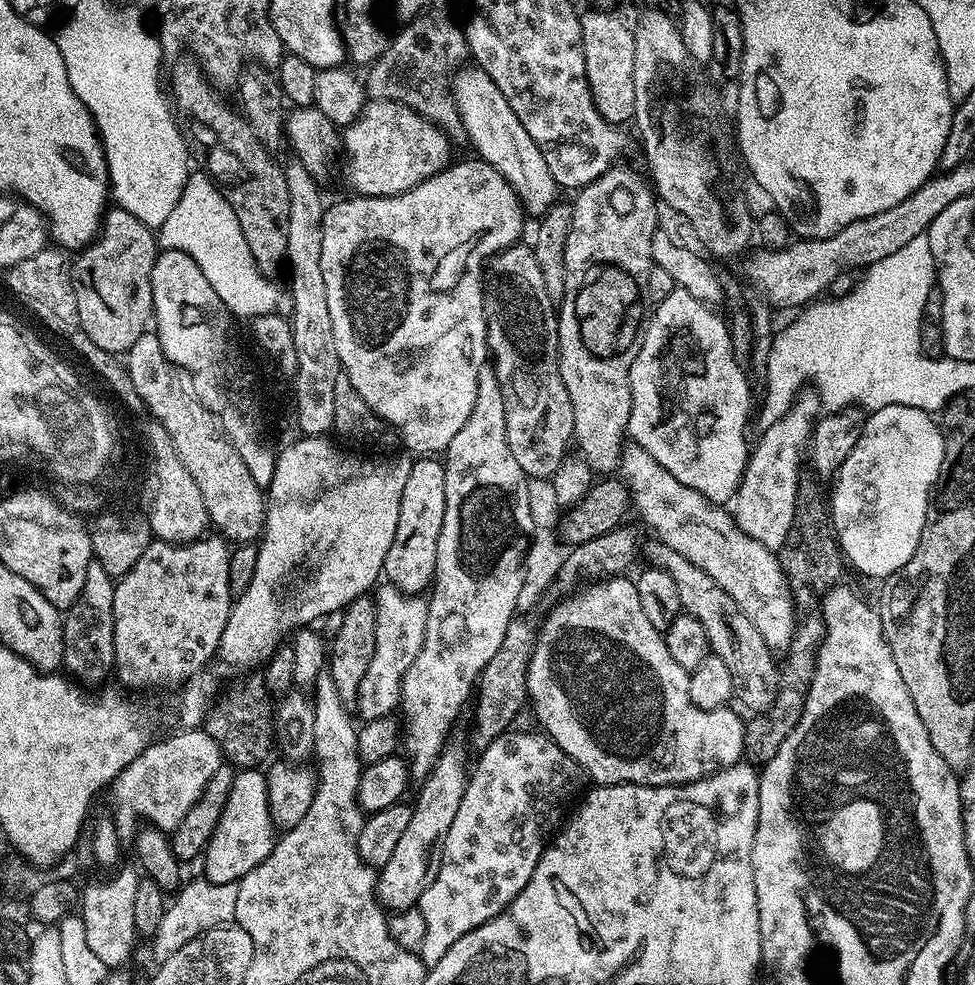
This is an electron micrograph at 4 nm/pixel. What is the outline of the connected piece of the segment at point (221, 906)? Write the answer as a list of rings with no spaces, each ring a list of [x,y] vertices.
[[[197,878],[187,884],[188,881],[171,897],[170,903],[162,914],[162,922],[158,926],[156,935],[151,937],[152,952],[156,955],[157,961],[165,960],[170,954],[182,950],[182,946],[186,946],[186,942],[199,936],[205,928],[217,928],[223,924],[233,923],[236,919],[238,883],[210,882]]]

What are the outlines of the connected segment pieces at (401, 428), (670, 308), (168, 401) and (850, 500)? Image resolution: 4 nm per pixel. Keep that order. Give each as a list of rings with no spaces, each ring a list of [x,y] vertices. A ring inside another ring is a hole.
[[[471,158],[449,163],[438,174],[426,178],[418,186],[393,196],[349,195],[349,200],[329,203],[322,222],[322,278],[326,281],[326,303],[330,306],[330,322],[334,322],[334,346],[338,346],[338,358],[343,375],[350,378],[350,386],[362,394],[362,402],[374,410],[374,414],[395,428],[402,444],[412,454],[440,454],[454,442],[454,434],[466,426],[470,410],[474,410],[474,398],[478,398],[478,370],[489,359],[488,327],[484,313],[485,265],[496,253],[517,243],[524,232],[526,213],[520,197],[510,186],[508,179],[485,160]]]
[[[681,288],[655,305],[644,329],[638,358],[634,358],[634,366],[630,366],[632,405],[627,435],[631,443],[642,446],[650,458],[666,466],[678,482],[724,506],[735,497],[748,464],[750,440],[744,437],[744,431],[748,428],[748,415],[751,412],[753,415],[754,404],[752,408],[749,373],[737,362],[725,317],[716,311],[715,307],[698,302],[694,294],[686,294]]]
[[[155,331],[145,332],[126,354],[126,371],[130,382],[134,382],[134,390],[144,400],[144,408],[149,412],[155,423],[162,425],[166,434],[170,434],[170,442],[174,442],[174,450],[178,450],[178,458],[182,458],[182,466],[190,470],[190,478],[198,482],[198,490],[202,490],[202,502],[206,502],[208,523],[219,535],[233,545],[250,544],[259,541],[264,530],[264,509],[266,507],[266,492],[254,482],[246,462],[238,454],[225,431],[220,426],[215,414],[198,398],[192,385],[192,375],[185,368],[180,368],[162,350],[162,342]]]
[[[886,406],[885,408],[875,409],[865,419],[862,426],[862,434],[858,438],[858,442],[854,442],[854,450],[850,450],[850,454],[846,457],[846,462],[842,462],[842,466],[836,469],[834,483],[832,488],[832,502],[830,498],[830,523],[832,530],[836,534],[836,542],[839,544],[843,559],[853,564],[858,571],[864,576],[880,576],[886,578],[890,574],[894,574],[898,570],[902,570],[902,566],[906,566],[906,562],[910,562],[910,558],[914,558],[914,554],[918,550],[918,542],[924,533],[924,527],[928,521],[928,510],[930,507],[930,497],[933,495],[937,480],[940,479],[940,471],[942,470],[942,462],[944,461],[944,432],[941,425],[936,424],[929,413],[922,411],[921,408],[914,406]]]

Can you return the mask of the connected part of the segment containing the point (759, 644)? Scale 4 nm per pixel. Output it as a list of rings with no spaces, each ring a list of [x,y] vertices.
[[[652,538],[643,545],[642,556],[648,559],[647,563],[653,568],[666,570],[670,578],[678,585],[678,598],[680,607],[687,615],[698,618],[702,622],[702,630],[706,630],[706,638],[711,655],[722,658],[726,662],[726,670],[730,670],[732,675],[732,687],[735,699],[740,699],[741,709],[749,708],[752,714],[764,714],[772,707],[776,700],[776,695],[780,693],[782,679],[780,672],[776,669],[774,653],[772,649],[762,642],[762,634],[754,627],[754,622],[742,614],[738,602],[706,574],[699,566],[694,566],[694,562],[689,562],[687,558],[682,558],[678,550],[670,550],[662,541]]]

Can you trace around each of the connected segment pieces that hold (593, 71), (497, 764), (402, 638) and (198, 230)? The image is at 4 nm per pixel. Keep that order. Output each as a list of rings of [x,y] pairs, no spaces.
[[[591,11],[579,13],[584,39],[586,78],[602,118],[606,118],[613,126],[620,126],[623,125],[623,120],[631,121],[636,115],[636,91],[634,90],[636,33],[615,16],[617,14],[615,11]]]
[[[509,730],[504,732],[498,738],[494,738],[494,742],[490,742],[490,746],[486,746],[484,752],[479,753],[477,760],[480,761],[477,764],[475,761],[474,767],[471,769],[468,785],[466,786],[466,794],[462,794],[462,803],[458,806],[458,814],[454,817],[452,825],[450,825],[450,834],[446,834],[444,857],[440,863],[438,878],[434,878],[434,882],[430,882],[426,894],[422,894],[420,899],[418,907],[422,918],[426,918],[426,939],[422,941],[422,950],[418,955],[425,965],[436,964],[438,958],[442,958],[442,954],[446,954],[446,950],[450,950],[450,946],[454,946],[454,942],[458,942],[458,938],[462,938],[462,934],[470,934],[470,930],[482,926],[490,918],[494,918],[499,912],[506,910],[510,906],[510,902],[514,902],[514,898],[518,898],[522,886],[526,886],[526,882],[530,882],[530,874],[534,874],[534,866],[542,858],[546,845],[553,839],[554,833],[565,815],[564,807],[572,799],[575,801],[581,795],[580,787],[586,784],[586,777],[581,768],[554,743],[551,736],[540,730],[535,730],[536,732],[516,731]]]
[[[387,582],[377,583],[374,599],[378,618],[378,638],[374,646],[374,658],[370,661],[370,670],[366,670],[366,678],[360,680],[358,698],[354,705],[358,716],[360,711],[361,721],[390,716],[399,709],[402,678],[406,670],[410,670],[410,662],[418,658],[418,650],[422,650],[428,613],[428,601],[423,595],[399,592],[394,585]]]
[[[193,171],[184,183],[182,198],[178,198],[170,218],[158,229],[158,244],[161,249],[173,248],[190,254],[233,317],[251,318],[277,311],[280,296],[268,281],[271,279],[254,262],[254,254],[246,246],[246,234],[238,226],[238,214],[234,214],[212,177],[203,171]]]

